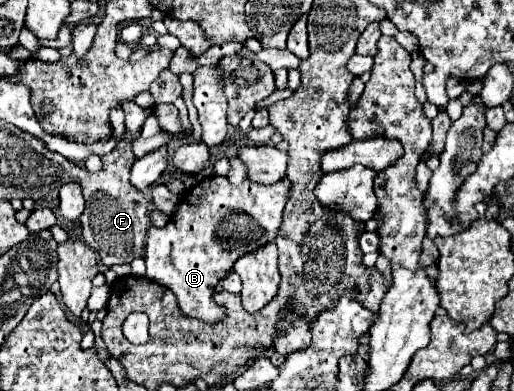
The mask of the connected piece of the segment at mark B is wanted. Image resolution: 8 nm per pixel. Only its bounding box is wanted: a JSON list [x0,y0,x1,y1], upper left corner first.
[145,176,287,324]

